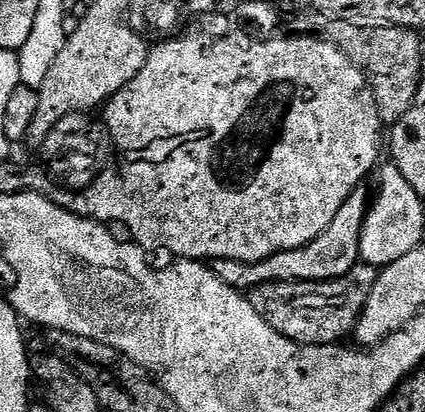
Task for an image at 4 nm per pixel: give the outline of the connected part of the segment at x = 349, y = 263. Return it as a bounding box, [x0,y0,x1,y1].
[211,187,371,291]

